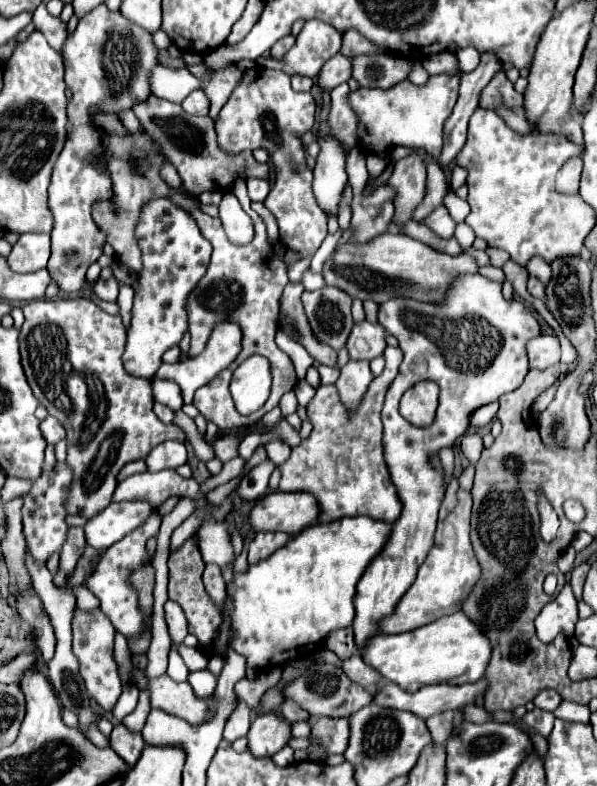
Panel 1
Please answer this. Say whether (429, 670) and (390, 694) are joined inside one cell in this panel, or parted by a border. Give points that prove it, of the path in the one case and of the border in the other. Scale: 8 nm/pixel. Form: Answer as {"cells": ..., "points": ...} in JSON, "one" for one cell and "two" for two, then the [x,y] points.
{"cells":"two","points":[[383,681],[396,683],[398,686],[409,691],[417,691],[417,689],[428,684],[448,683],[462,685],[476,683],[484,678]]}

